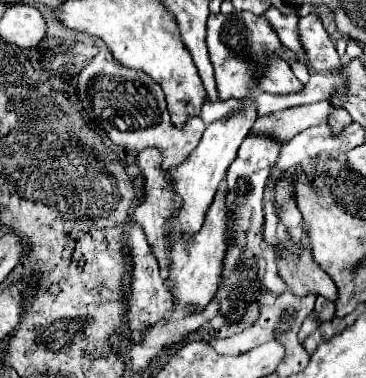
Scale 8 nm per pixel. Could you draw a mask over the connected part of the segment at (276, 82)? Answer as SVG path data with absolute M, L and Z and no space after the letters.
M267 54L267 66L265 70L257 76L259 88L269 94L283 94L283 92L299 92L303 84L295 78L291 72L289 64L283 62L281 58Z

